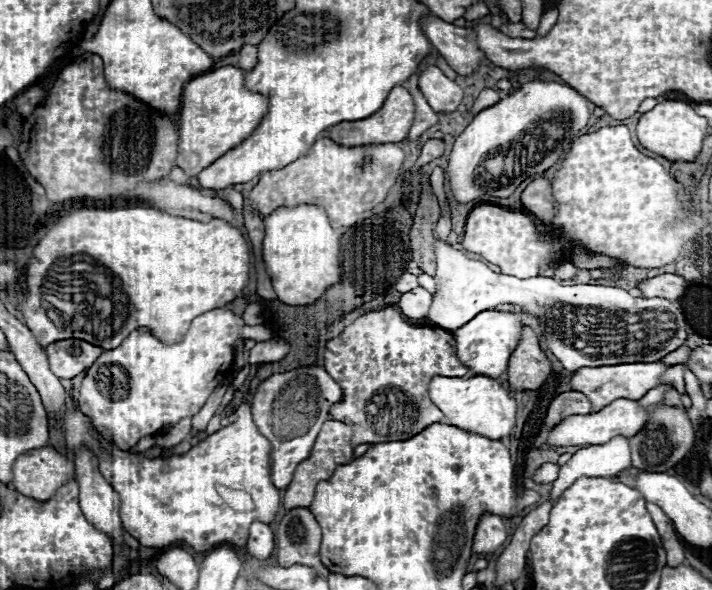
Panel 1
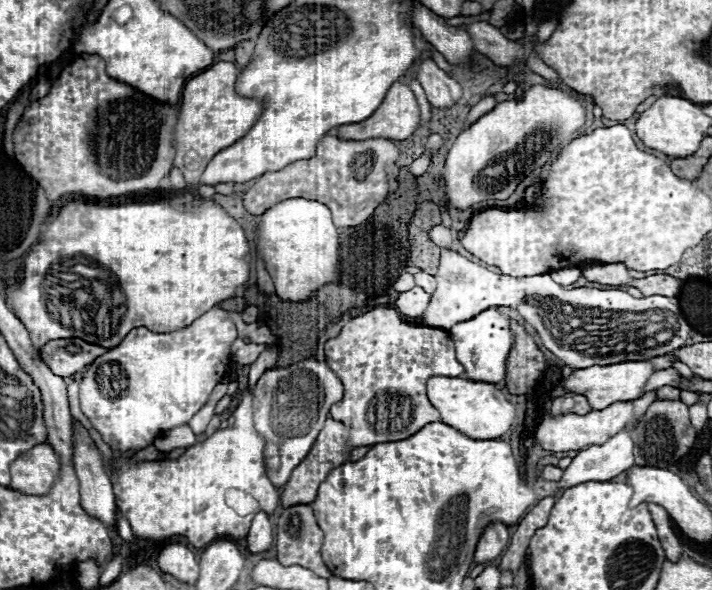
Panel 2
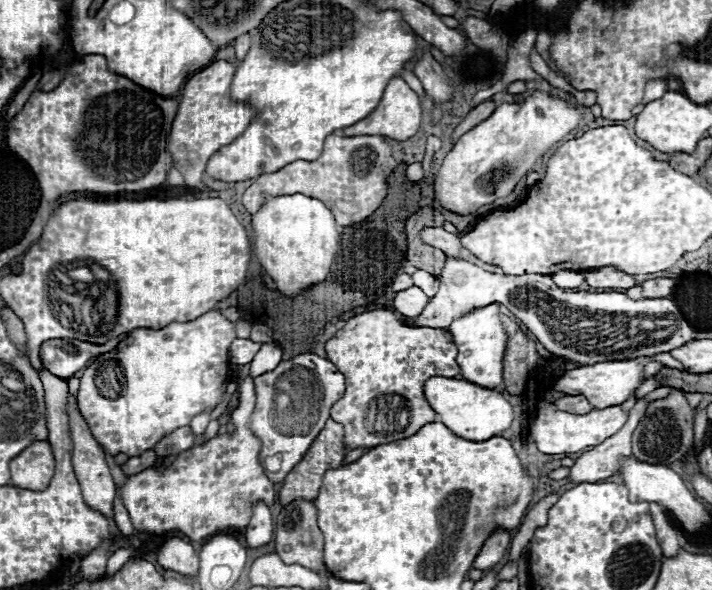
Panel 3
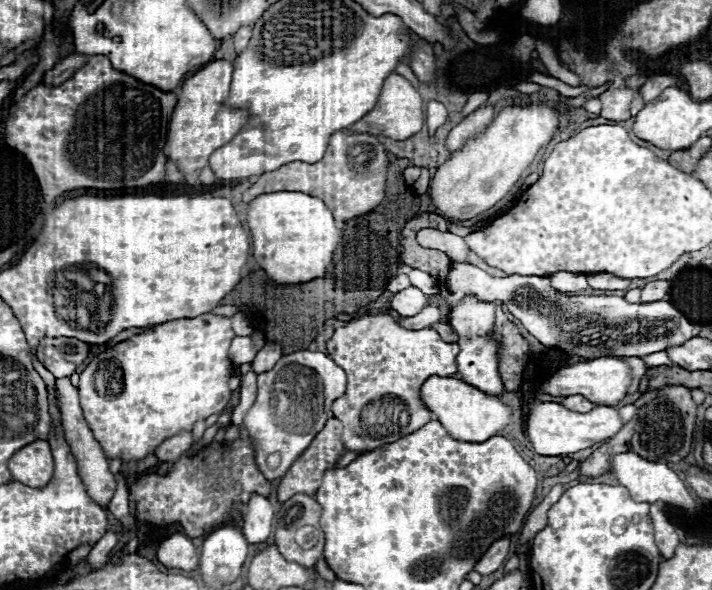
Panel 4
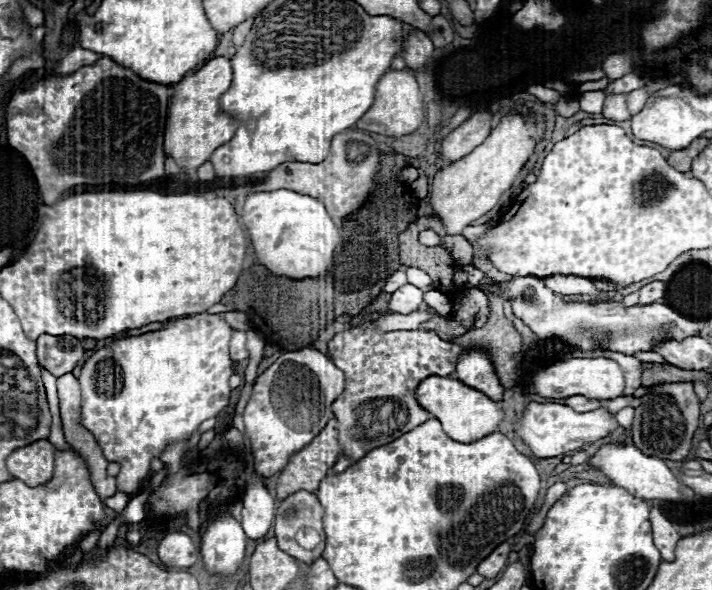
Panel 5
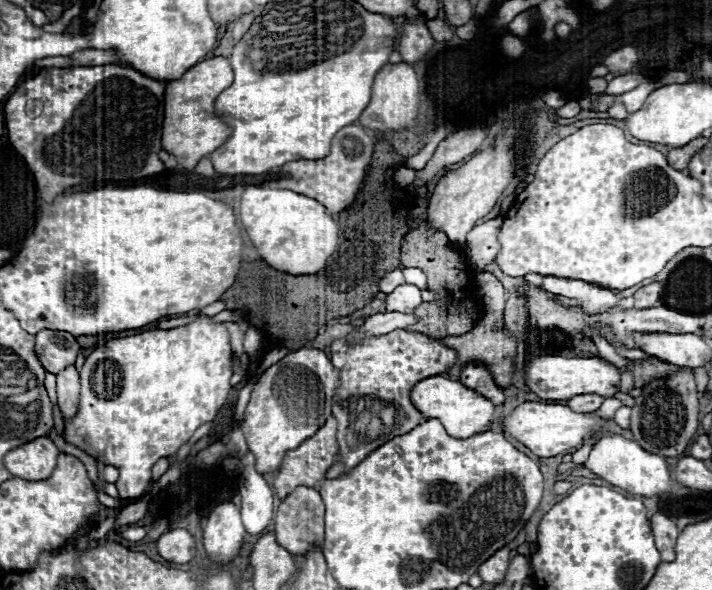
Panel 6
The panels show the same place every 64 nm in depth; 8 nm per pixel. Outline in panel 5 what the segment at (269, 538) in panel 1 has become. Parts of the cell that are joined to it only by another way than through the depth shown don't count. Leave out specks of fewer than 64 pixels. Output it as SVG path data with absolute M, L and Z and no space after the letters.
M254 476L250 488L242 496L242 528L248 538L260 540L274 522L274 500L270 498L260 476Z

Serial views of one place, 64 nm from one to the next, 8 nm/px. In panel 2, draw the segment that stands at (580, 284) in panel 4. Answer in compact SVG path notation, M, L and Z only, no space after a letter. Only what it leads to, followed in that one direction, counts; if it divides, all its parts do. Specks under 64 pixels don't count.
M568 266L568 268L560 268L560 270L552 270L552 272L550 272L550 276L552 276L558 284L562 284L562 286L574 284L580 274L582 274L582 270L576 268L576 266Z

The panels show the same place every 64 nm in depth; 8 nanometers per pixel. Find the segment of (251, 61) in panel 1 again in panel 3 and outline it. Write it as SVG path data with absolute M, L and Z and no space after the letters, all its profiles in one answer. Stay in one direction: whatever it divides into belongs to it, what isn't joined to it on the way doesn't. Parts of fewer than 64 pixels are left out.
M240 36L236 42L234 42L234 48L236 48L236 56L238 56L238 62L242 62L250 50L250 36Z

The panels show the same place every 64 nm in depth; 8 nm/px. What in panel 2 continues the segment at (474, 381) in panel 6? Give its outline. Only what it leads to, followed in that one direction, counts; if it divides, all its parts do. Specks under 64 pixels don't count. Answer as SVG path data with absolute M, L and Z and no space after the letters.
M488 308L472 320L450 328L450 336L456 342L456 358L466 368L466 376L470 376L470 380L490 380L490 384L498 384L504 378L506 358L514 344L510 318L502 316L496 308Z

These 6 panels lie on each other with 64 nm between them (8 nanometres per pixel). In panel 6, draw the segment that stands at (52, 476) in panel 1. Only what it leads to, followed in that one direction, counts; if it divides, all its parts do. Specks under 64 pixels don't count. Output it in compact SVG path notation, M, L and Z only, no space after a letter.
M44 436L10 450L4 456L4 464L12 476L24 478L28 482L40 482L50 478L58 454L60 450L54 446L54 442Z

